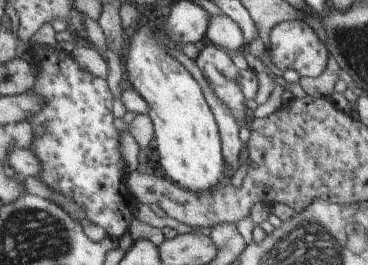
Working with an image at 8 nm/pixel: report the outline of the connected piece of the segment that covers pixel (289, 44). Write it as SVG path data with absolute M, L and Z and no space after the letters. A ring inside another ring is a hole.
M302 20L284 21L274 27L270 42L269 57L271 62L280 69L283 74L288 69L296 69L303 77L320 77L330 61L331 52L327 43L322 41L322 37L316 33L312 25L308 25Z

